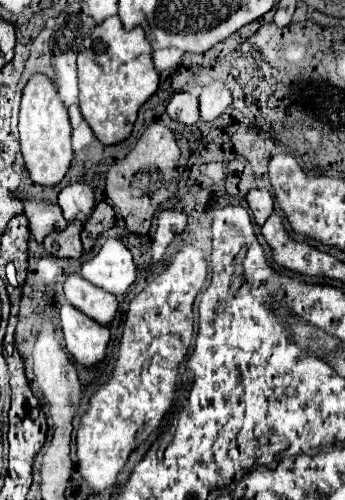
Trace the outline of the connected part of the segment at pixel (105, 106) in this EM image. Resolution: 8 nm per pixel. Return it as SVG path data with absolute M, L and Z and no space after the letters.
M118 16L98 24L90 42L78 50L80 112L102 144L116 144L128 138L134 128L138 108L158 90L160 76L152 64L152 48L142 26L124 30Z

